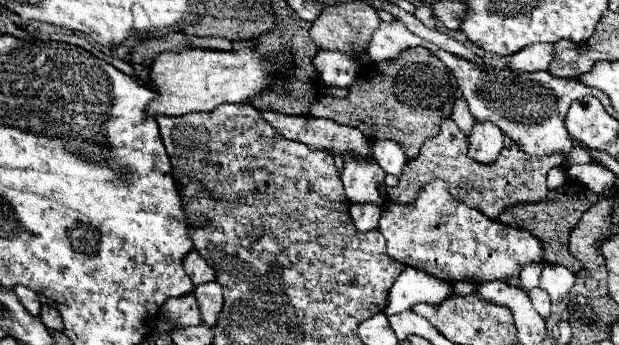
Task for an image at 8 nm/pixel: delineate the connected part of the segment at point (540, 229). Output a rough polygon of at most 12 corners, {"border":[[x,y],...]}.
{"border":[[567,179],[547,201],[515,205],[499,221],[541,239],[545,261],[583,271],[569,233],[597,193]]}

